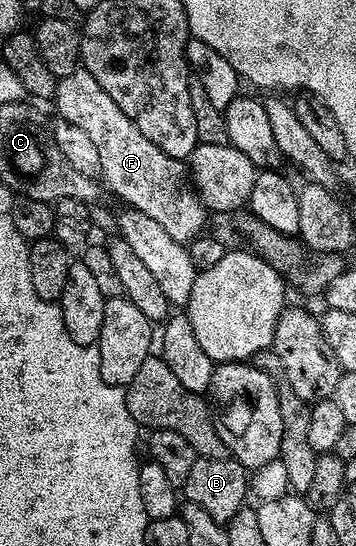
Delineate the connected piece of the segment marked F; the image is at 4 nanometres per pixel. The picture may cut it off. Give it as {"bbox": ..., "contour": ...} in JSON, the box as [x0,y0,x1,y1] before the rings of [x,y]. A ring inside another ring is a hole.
{"bbox":[53,66,209,246],"contour":[[[80,66],[73,74],[62,77],[56,83],[53,105],[59,113],[58,119],[73,122],[89,134],[89,139],[97,145],[101,154],[103,167],[102,179],[120,196],[126,207],[136,208],[141,214],[149,214],[149,218],[157,218],[169,238],[184,246],[190,245],[196,236],[204,231],[203,223],[209,219],[209,213],[195,192],[191,182],[189,168],[184,161],[174,160],[165,154],[101,90],[101,82],[93,78],[86,68]]]}

